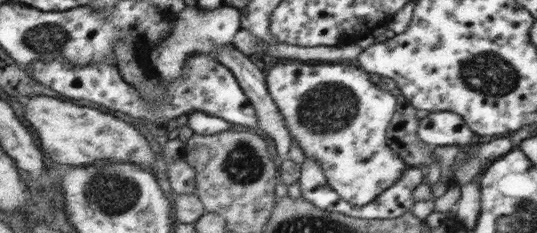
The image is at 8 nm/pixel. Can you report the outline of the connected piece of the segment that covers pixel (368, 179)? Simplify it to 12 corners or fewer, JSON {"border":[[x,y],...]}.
{"border":[[272,61],[291,139],[354,206],[409,165],[396,98],[359,66]]}

